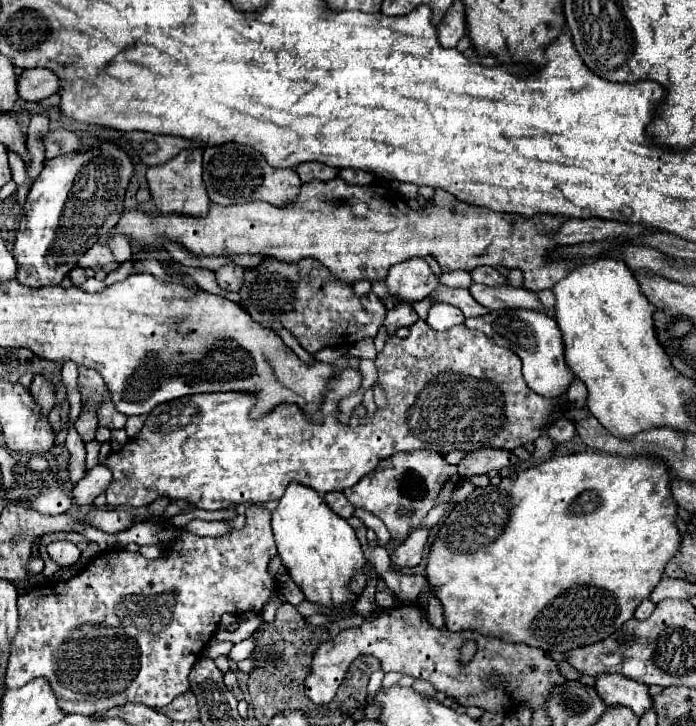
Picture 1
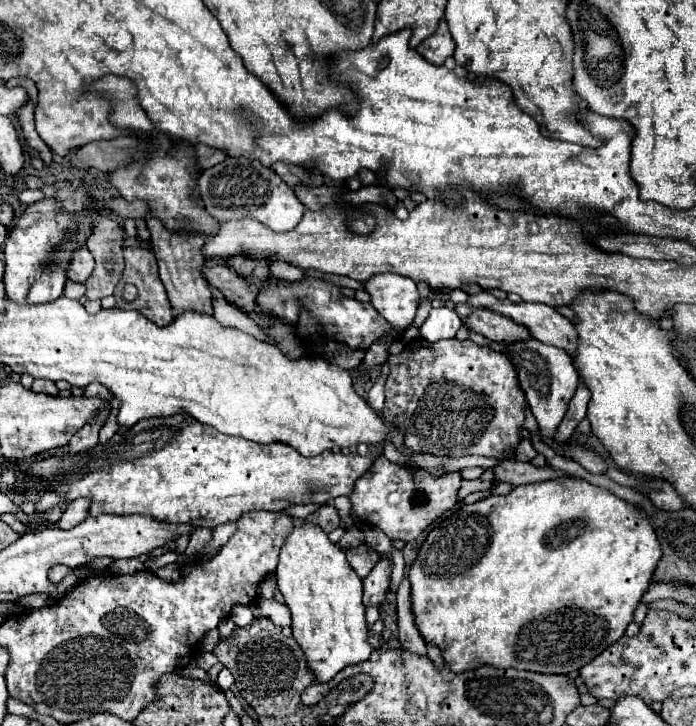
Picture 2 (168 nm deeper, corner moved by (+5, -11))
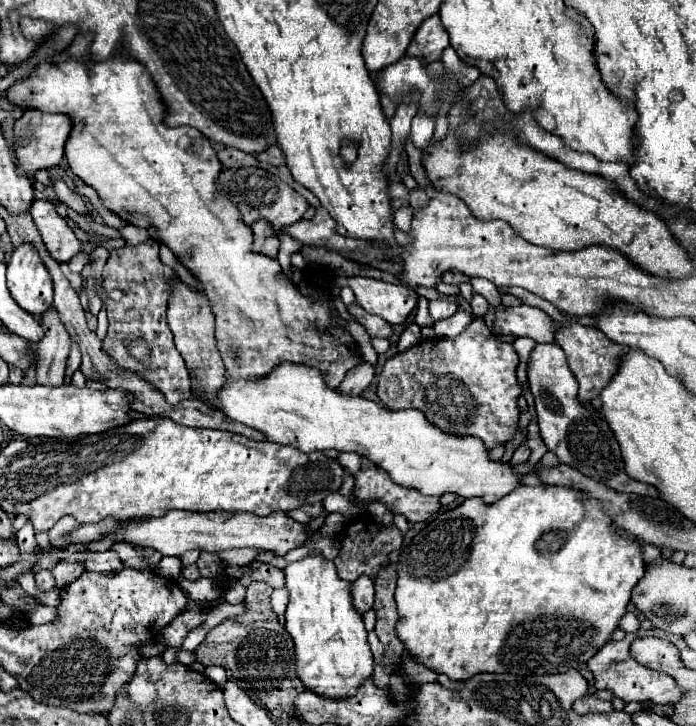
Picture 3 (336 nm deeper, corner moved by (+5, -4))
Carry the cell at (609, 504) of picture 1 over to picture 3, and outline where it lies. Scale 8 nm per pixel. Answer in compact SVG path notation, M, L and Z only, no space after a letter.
M520 485L506 497L486 503L482 497L470 497L452 511L440 511L428 521L428 525L400 549L400 561L396 565L398 585L396 585L396 605L400 621L396 623L396 633L404 643L404 649L414 655L420 663L436 673L444 673L454 681L464 681L474 673L514 673L514 675L546 675L564 673L578 669L590 657L598 653L600 647L612 637L626 607L632 597L632 589L642 579L646 563L642 559L642 543L638 539L628 539L620 533L614 519L604 511L602 501L580 493L578 489L564 485Z

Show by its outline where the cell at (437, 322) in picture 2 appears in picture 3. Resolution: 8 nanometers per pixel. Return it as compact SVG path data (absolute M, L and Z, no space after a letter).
M430 301L430 317L434 323L440 319L448 319L458 311L458 305L452 301Z

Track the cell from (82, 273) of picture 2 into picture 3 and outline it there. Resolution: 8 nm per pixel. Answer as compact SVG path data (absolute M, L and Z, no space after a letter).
M36 199L32 203L32 217L34 217L34 223L42 235L42 241L46 245L48 253L58 263L68 263L74 255L84 251L82 241L68 227L66 219L56 213L56 209L50 201Z

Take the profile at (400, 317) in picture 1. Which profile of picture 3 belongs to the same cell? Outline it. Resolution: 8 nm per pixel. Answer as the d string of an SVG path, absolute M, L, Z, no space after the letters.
M360 361L356 367L352 367L344 381L340 383L340 387L344 389L344 393L354 393L354 395L360 395L362 389L366 389L374 379L374 365L372 363L366 363L366 361Z

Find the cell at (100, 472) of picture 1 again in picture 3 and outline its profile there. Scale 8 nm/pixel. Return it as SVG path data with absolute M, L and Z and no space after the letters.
M62 517L52 529L50 529L50 541L58 541L58 537L66 537L66 533L72 533L76 529L76 519L74 517Z

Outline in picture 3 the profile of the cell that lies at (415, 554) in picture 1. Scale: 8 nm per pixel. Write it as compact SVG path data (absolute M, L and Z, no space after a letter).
M360 575L352 583L352 597L354 597L356 609L360 613L366 613L366 609L374 605L374 581L368 575Z

